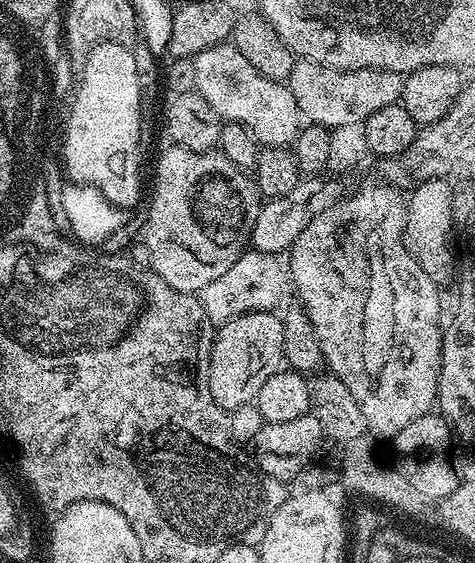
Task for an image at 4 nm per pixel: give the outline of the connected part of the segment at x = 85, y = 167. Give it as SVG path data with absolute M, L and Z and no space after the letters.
M111 41L95 45L86 55L80 69L80 80L72 93L70 105L74 111L74 121L70 121L70 130L60 141L62 157L66 160L67 178L71 182L98 189L112 205L129 211L135 208L134 204L142 197L144 138L141 135L141 95L140 79L131 50L125 45L117 45Z

